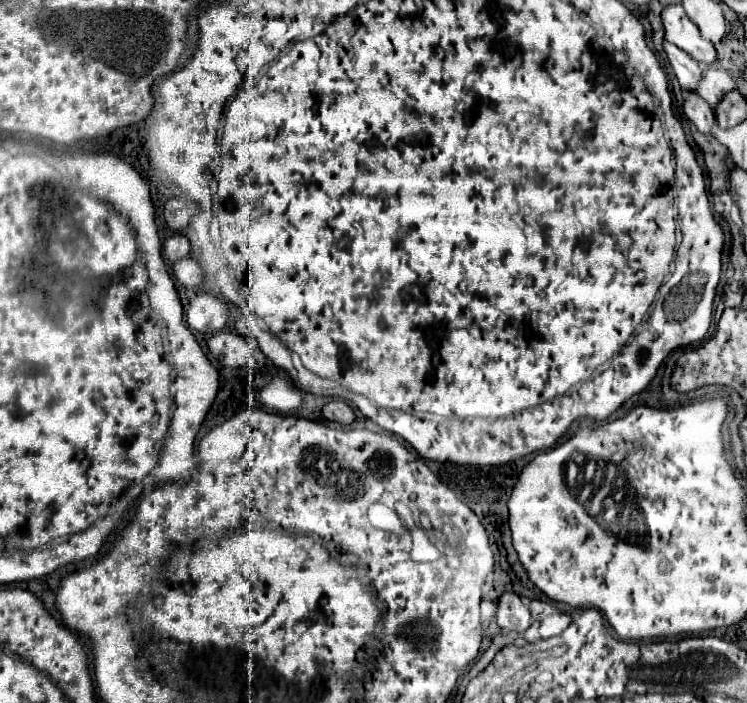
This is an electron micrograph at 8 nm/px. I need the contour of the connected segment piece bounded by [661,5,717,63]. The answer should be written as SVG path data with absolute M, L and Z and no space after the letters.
M667 5L667 9L661 11L661 21L665 27L665 39L693 59L703 63L713 63L717 59L713 43L699 33L699 27L685 15L681 5Z

